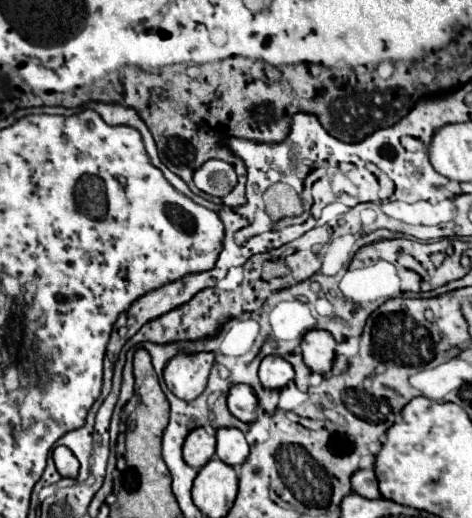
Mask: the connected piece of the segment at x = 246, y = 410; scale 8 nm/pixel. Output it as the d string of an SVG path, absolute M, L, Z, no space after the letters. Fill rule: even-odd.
M234 385L228 393L228 409L230 413L244 421L244 423L254 423L258 419L258 399L248 385Z

